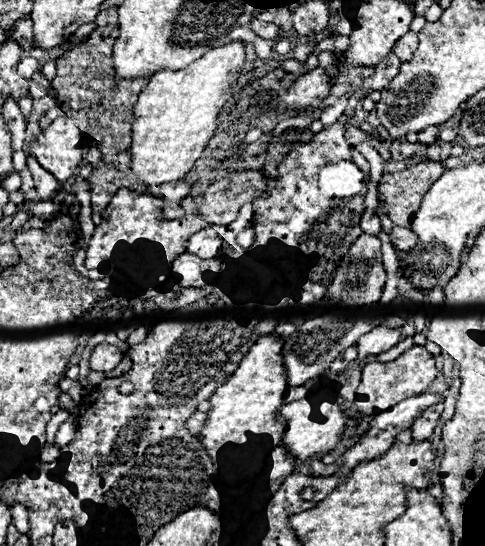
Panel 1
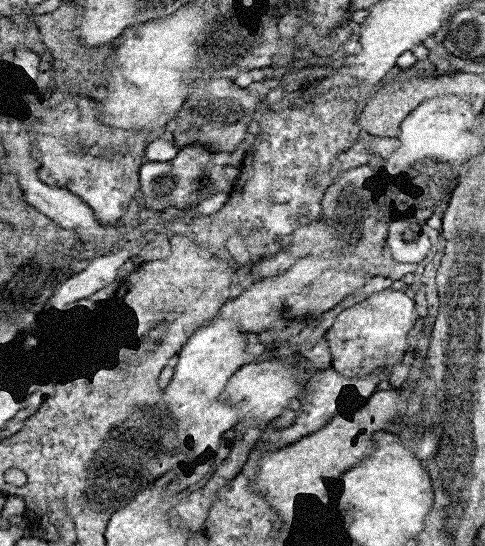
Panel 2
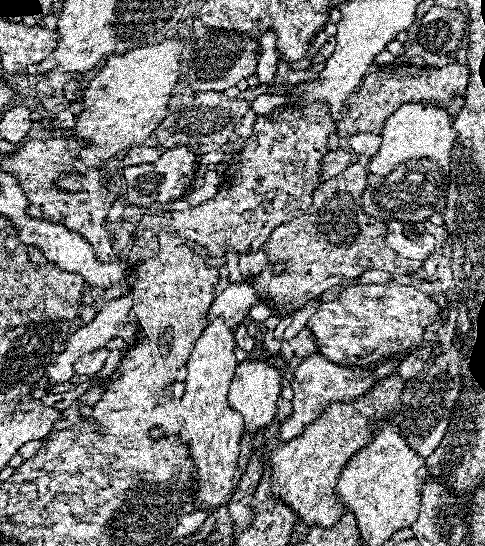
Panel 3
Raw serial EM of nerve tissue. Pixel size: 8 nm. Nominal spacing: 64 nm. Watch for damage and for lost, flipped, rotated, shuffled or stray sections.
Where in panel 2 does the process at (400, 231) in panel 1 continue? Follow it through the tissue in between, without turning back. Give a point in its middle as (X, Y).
(384, 147)

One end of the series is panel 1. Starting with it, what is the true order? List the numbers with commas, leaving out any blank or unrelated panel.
1, 2, 3

